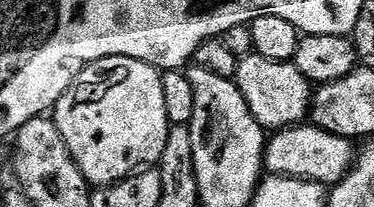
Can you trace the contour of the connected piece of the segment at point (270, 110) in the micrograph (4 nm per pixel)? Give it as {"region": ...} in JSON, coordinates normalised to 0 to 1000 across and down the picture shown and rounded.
{"region":[[[687,261],[652,271],[636,300],[631,401],[703,628],[783,618],[832,556],[834,406],[786,300],[738,300]]]}

